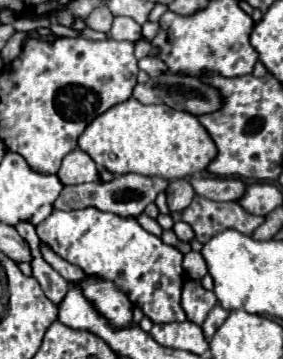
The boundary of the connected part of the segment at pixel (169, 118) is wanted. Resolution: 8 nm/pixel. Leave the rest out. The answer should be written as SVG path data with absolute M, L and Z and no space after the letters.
M134 97L114 105L106 113L98 115L86 131L78 139L78 147L86 151L98 167L104 167L116 175L126 175L126 173L138 173L138 175L156 175L164 177L168 181L172 179L182 179L194 173L204 171L210 161L216 157L216 145L210 137L210 133L204 129L204 125L198 121L198 117L184 113L184 111L174 111L168 105L142 105Z

